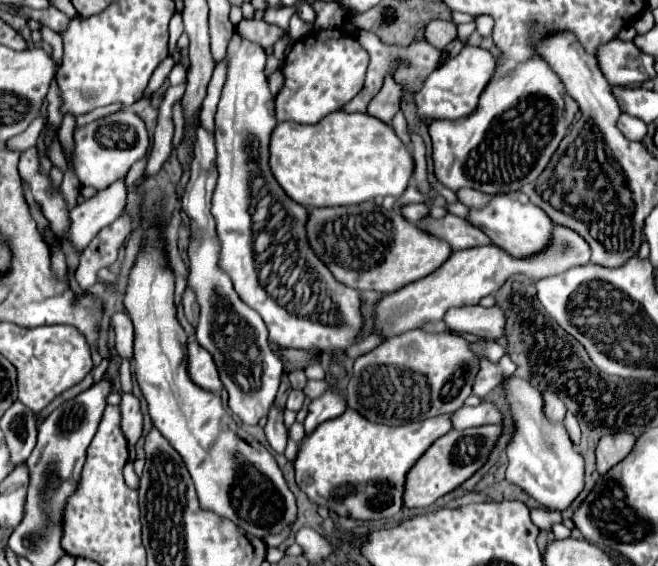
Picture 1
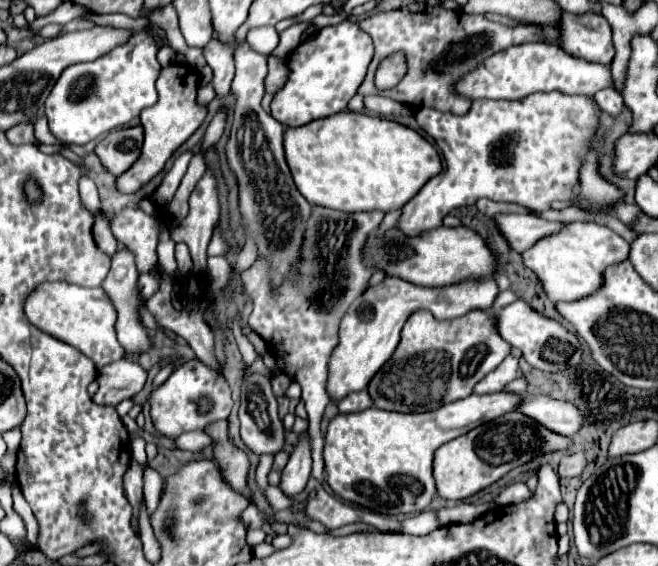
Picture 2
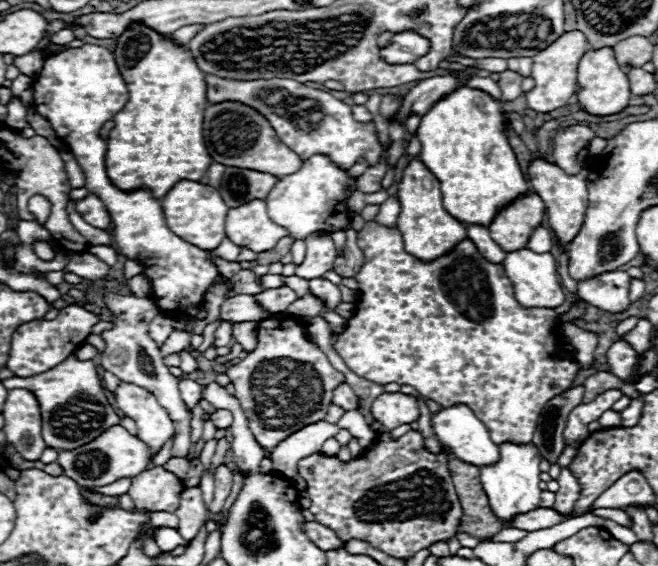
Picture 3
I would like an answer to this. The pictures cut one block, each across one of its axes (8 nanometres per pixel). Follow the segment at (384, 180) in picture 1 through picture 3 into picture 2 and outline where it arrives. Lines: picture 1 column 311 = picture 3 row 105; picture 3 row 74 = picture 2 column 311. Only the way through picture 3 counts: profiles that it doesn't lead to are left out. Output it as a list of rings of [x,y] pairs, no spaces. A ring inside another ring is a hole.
[[[342,112],[322,120],[314,120],[300,128],[288,128],[284,132],[284,154],[296,188],[314,206],[326,206],[340,212],[382,210],[390,212],[402,208],[432,176],[440,174],[442,164],[438,152],[414,130],[366,114]]]

